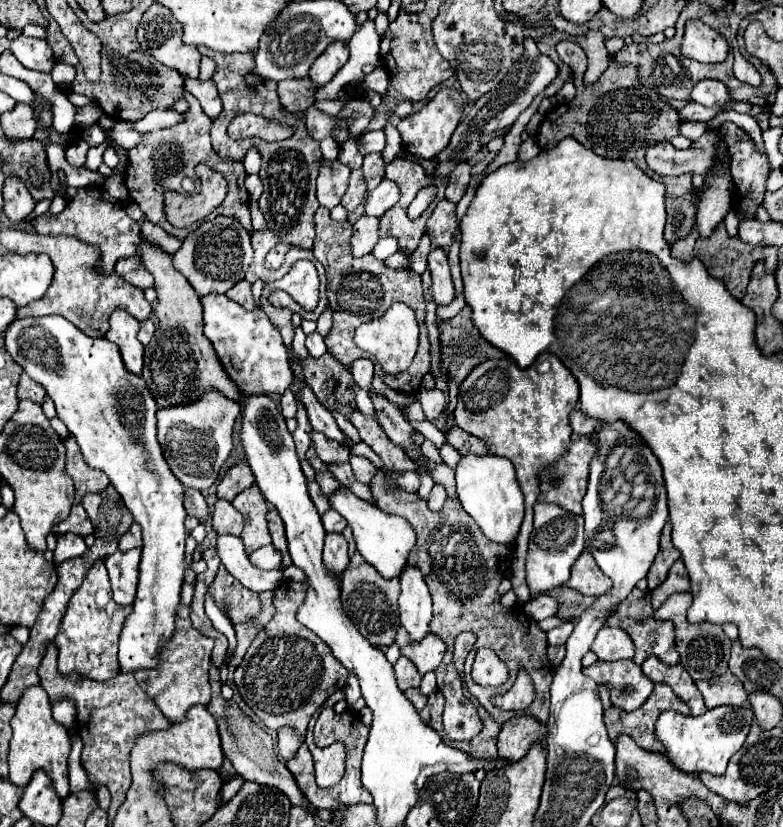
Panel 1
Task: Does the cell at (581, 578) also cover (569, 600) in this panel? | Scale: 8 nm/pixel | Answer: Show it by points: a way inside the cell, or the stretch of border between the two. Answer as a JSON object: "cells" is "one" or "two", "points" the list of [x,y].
{"cells":"two","points":[[565,586],[569,587],[570,589],[578,591],[578,593],[581,593],[582,595],[589,596],[591,600]]}

